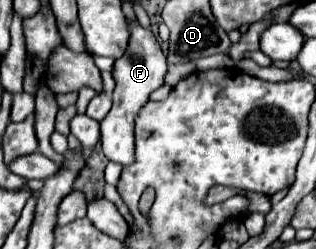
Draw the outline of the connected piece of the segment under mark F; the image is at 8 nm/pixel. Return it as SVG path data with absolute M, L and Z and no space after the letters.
M127 20L127 28L129 28L129 34L131 34L129 44L127 44L127 52L121 58L115 60L113 70L111 70L113 78L117 82L117 86L113 90L113 108L101 122L103 152L109 160L119 162L123 166L129 166L135 160L133 122L135 122L139 110L149 100L149 94L153 90L157 90L159 86L163 86L163 78L165 78L165 72L167 72L165 54L161 52L161 46L159 46L157 38L153 36L153 32L143 28L139 24L139 20Z

